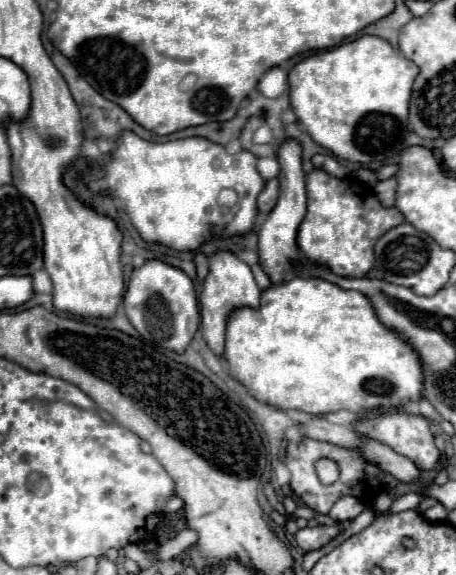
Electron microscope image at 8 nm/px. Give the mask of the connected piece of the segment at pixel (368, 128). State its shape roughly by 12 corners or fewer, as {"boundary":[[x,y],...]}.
{"boundary":[[379,36],[289,72],[297,122],[337,158],[405,144],[419,70]]}

